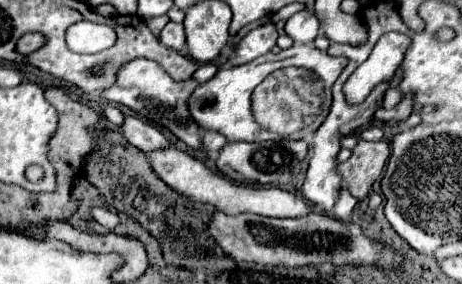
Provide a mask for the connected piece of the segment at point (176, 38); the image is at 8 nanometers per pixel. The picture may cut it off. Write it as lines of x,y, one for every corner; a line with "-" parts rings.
168,23
162,33
160,33
160,41
162,45
166,45
168,49
180,51
182,49
182,25
180,23

